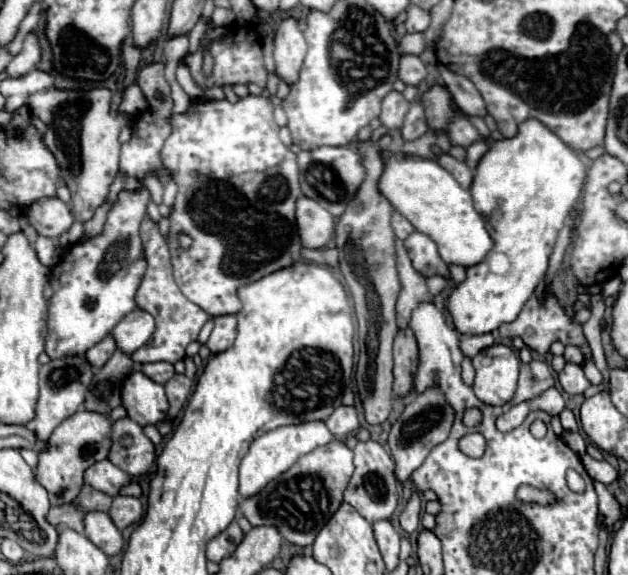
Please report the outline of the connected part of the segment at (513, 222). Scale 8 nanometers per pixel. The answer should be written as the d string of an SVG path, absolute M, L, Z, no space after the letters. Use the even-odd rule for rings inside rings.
M527 119L519 125L519 133L513 139L501 139L491 145L475 169L475 179L471 185L471 197L475 209L481 215L495 215L495 249L497 249L497 273L487 261L481 261L467 269L467 279L457 285L447 301L447 309L453 317L455 329L463 335L481 335L497 331L501 323L511 323L525 301L535 293L541 277L545 275L549 255L557 241L559 231L565 225L565 217L577 203L581 189L585 185L585 165L579 155L565 145L555 133L551 133L541 121Z

